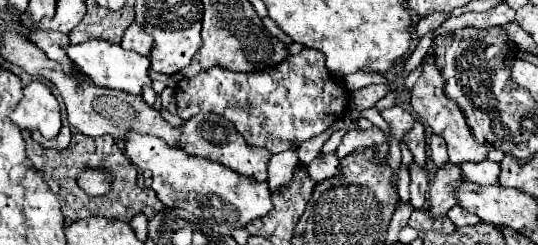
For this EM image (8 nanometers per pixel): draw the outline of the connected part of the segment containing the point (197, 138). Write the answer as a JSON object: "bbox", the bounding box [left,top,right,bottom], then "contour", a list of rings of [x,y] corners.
{"bbox":[178,113,272,181],"contour":[[[198,113],[194,117],[190,117],[188,121],[184,121],[180,127],[180,141],[178,145],[188,153],[188,155],[196,155],[196,157],[204,157],[210,159],[214,163],[226,165],[232,171],[256,179],[256,181],[266,181],[266,165],[268,159],[272,157],[266,149],[260,147],[250,147],[242,135],[236,131],[234,123],[230,123],[228,119],[222,119],[222,115],[214,115],[214,113]]]}

